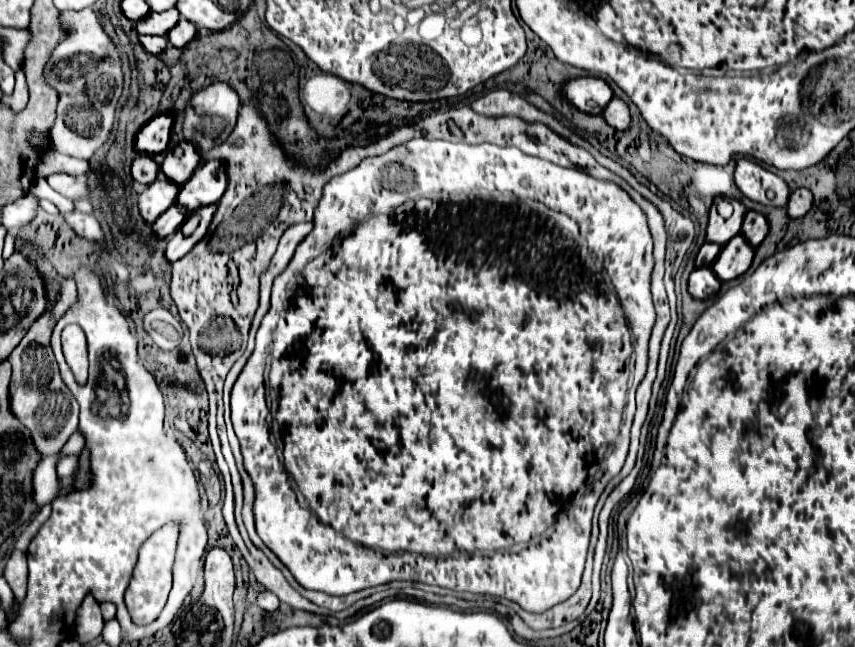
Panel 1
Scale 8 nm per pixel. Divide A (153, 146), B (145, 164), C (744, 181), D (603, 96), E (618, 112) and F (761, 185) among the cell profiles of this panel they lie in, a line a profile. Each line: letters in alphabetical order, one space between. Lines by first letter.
A
B
C F
D
E

